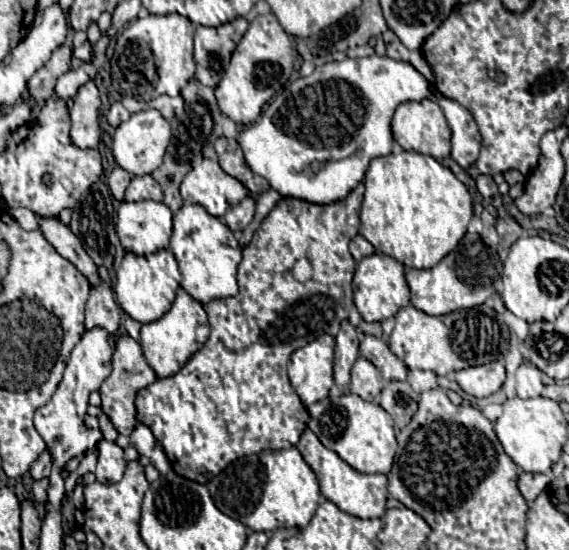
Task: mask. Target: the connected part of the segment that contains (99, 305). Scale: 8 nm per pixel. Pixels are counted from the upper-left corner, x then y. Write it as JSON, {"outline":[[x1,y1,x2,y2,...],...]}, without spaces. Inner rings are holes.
{"outline":[[98,267,98,279,98,285,90,287,86,303,86,329,104,327,110,337,114,337,120,325,120,307,114,301,110,271,106,267]]}

